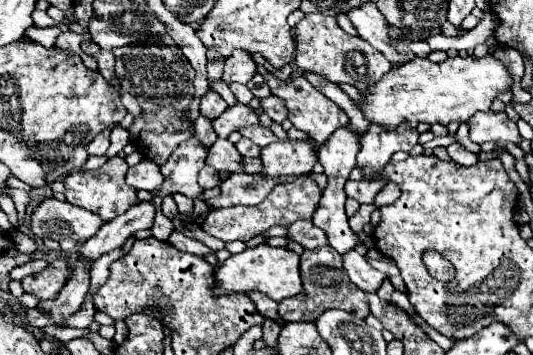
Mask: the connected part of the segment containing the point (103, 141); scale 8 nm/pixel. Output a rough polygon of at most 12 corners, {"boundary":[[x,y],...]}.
{"boundary":[[111,129],[101,131],[89,145],[89,155],[105,155]]}

